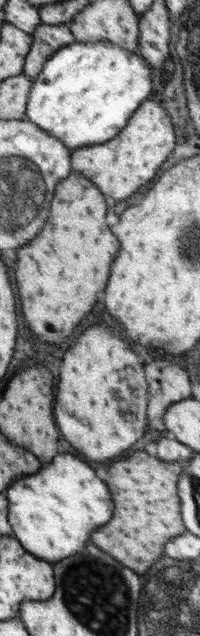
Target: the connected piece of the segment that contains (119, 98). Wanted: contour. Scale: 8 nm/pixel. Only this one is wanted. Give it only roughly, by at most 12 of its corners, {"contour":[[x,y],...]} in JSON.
{"contour":[[75,41],[25,117],[74,151],[116,137],[150,93],[142,56]]}

